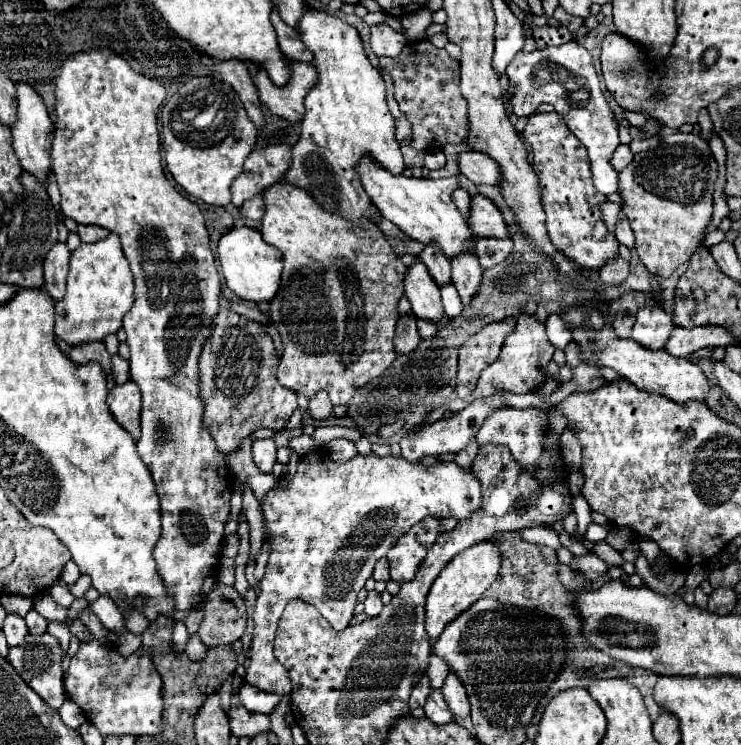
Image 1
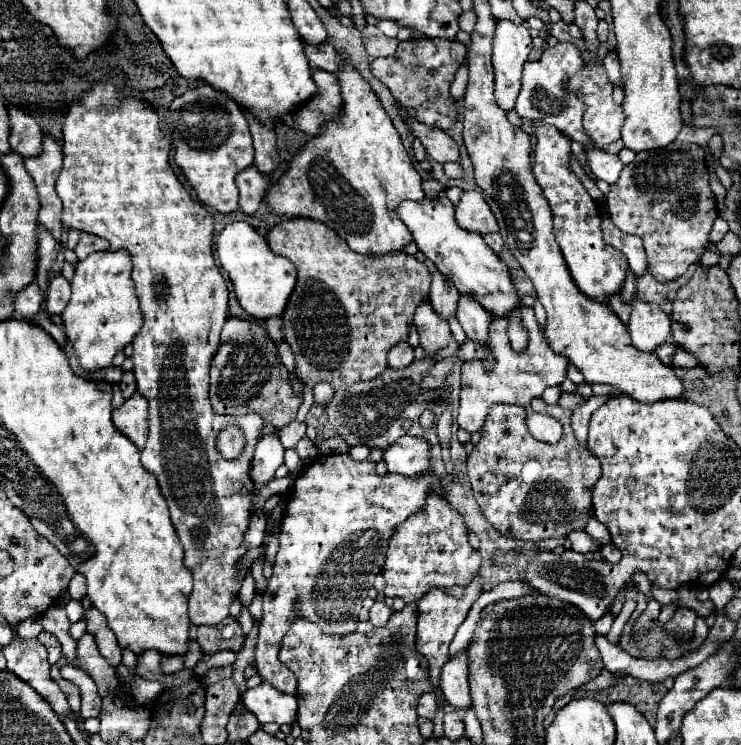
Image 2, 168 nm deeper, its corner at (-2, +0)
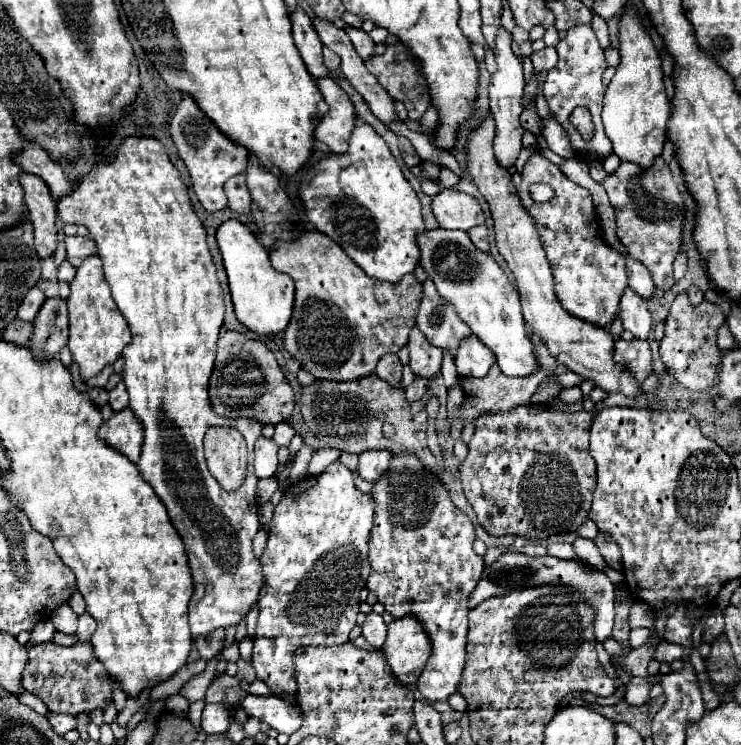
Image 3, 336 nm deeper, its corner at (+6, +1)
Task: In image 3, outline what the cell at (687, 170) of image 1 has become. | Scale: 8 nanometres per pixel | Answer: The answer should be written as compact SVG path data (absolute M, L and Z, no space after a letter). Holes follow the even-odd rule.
M658 156L650 168L644 168L632 162L622 162L614 174L606 174L600 182L608 192L610 204L616 212L616 234L618 240L626 246L628 254L640 260L652 274L656 288L670 290L674 284L672 264L682 246L682 228L684 228L684 200L674 182L670 166Z

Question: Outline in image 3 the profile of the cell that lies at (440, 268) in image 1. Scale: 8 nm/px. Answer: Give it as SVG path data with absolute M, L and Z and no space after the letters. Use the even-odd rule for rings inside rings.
M430 278L424 282L416 326L432 344L436 344L438 348L450 348L452 354L456 352L460 340L470 334L468 324L464 324L456 310L436 292Z

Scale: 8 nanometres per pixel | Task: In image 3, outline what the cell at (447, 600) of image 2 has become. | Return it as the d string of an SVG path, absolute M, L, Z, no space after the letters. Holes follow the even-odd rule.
M408 614L388 624L388 638L382 650L396 678L402 684L416 684L432 654L432 644L424 624L414 614Z

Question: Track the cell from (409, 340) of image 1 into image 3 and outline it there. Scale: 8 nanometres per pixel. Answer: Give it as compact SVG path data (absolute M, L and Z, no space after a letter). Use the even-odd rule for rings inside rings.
M386 354L376 366L376 376L380 376L382 380L388 380L390 384L398 384L402 376L402 368L404 366L396 354Z

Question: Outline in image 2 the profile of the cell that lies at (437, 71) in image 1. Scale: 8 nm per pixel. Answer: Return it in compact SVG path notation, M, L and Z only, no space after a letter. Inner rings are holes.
M408 39L400 41L398 49L390 57L372 61L372 73L390 89L394 99L416 113L416 119L428 127L450 129L456 121L456 103L450 99L450 85L458 67L466 57L466 47L458 41L446 39Z

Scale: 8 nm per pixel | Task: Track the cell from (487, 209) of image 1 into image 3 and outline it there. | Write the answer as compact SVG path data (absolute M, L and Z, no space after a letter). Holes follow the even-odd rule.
M446 188L438 196L434 196L432 210L440 228L470 230L478 224L484 224L484 212L478 200L458 190Z

